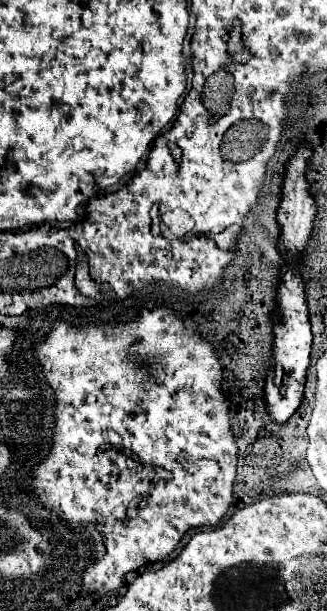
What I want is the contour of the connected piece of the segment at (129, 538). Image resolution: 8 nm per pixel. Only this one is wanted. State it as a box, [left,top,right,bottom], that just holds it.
[31,309,237,593]

